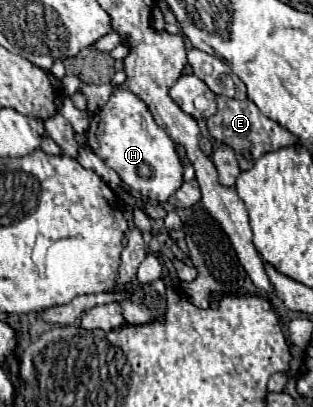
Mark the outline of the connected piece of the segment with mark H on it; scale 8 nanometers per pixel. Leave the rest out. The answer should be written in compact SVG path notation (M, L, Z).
M125 88L113 92L109 102L93 116L87 130L87 142L91 150L109 168L113 168L127 186L153 202L167 202L169 196L173 196L183 184L183 166L179 162L175 144L169 140L167 132L155 124L143 100Z

